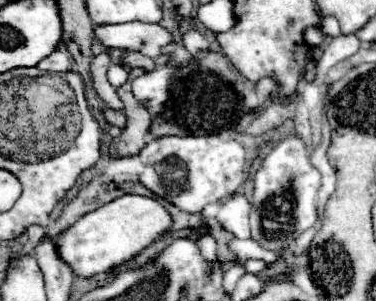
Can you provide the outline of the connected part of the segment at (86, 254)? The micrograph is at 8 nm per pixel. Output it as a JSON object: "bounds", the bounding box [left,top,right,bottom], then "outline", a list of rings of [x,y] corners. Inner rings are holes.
{"bounds":[58,194,172,278],"outline":[[[124,194],[114,202],[108,202],[90,214],[84,214],[76,224],[72,224],[58,242],[58,250],[62,260],[68,262],[78,276],[88,278],[100,272],[108,272],[122,262],[128,262],[152,242],[162,238],[170,230],[170,226],[172,216],[160,202],[150,196]]]}

